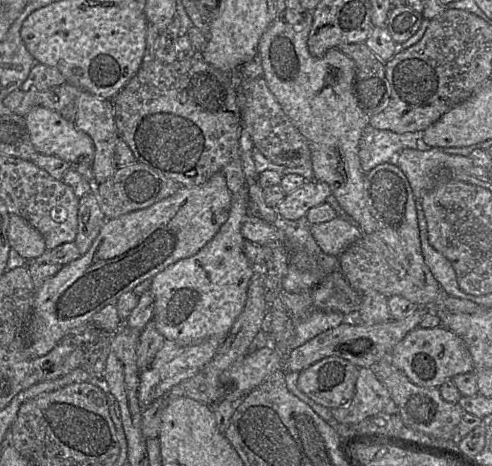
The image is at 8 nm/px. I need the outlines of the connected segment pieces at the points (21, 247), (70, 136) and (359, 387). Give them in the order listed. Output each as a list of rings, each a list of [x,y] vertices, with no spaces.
[[[9,214],[8,239],[11,248],[26,260],[36,259],[46,251],[41,233],[15,214]]]
[[[43,106],[32,108],[24,118],[31,143],[38,154],[56,156],[71,165],[80,163],[92,165],[95,154],[93,140],[88,134],[79,130],[73,122]]]
[[[360,368],[353,398],[331,409],[335,423],[357,424],[381,411],[390,400],[386,386],[378,379],[375,368]]]

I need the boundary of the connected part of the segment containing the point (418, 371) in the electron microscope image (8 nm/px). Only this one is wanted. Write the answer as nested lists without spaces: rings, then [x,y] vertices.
[[[440,325],[434,328],[416,327],[411,330],[394,347],[390,361],[412,383],[421,387],[439,388],[458,374],[475,371],[472,356],[462,338]]]

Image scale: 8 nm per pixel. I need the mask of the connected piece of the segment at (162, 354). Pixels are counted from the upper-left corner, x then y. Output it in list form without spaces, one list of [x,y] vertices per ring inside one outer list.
[[[208,339],[199,343],[181,346],[164,340],[150,366],[139,373],[138,400],[143,409],[167,393],[173,386],[191,378],[203,369],[215,356],[223,339]]]

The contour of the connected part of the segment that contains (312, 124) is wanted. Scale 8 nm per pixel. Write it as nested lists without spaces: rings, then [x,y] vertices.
[[[287,9],[277,14],[258,45],[257,53],[261,57],[263,78],[285,114],[307,139],[311,152],[313,180],[325,182],[331,188],[332,194],[326,202],[335,209],[339,218],[356,223],[363,234],[371,234],[376,231],[376,221],[371,215],[365,189],[365,173],[359,160],[360,138],[371,117],[360,109],[352,91],[355,76],[354,61],[338,48],[329,49],[322,57],[310,54],[307,40],[312,20],[313,11],[297,12]]]

